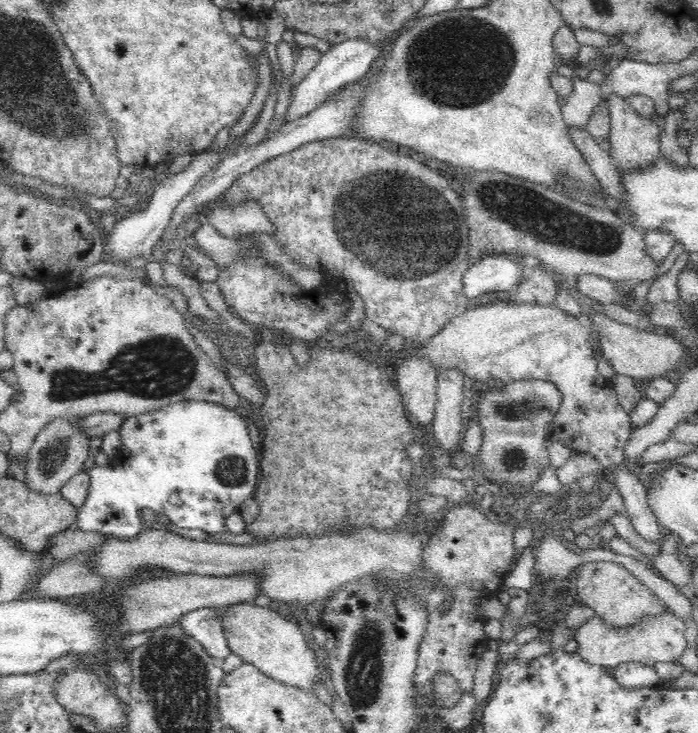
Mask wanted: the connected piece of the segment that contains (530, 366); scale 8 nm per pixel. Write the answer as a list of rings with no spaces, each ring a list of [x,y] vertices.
[[[490,300],[473,309],[467,309],[461,316],[454,316],[436,336],[420,342],[422,357],[436,365],[440,374],[446,369],[458,369],[478,383],[498,379],[504,383],[517,380],[547,380],[562,393],[562,404],[558,414],[548,426],[549,438],[564,444],[573,453],[590,453],[605,471],[622,464],[624,449],[635,429],[630,413],[620,405],[616,391],[611,389],[610,380],[598,371],[598,352],[592,334],[592,319],[582,312],[574,317],[554,305],[510,303]]]

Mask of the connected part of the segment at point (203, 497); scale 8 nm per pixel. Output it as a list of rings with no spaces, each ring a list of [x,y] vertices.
[[[180,400],[124,420],[118,430],[122,446],[117,451],[117,460],[111,466],[94,466],[90,470],[89,494],[84,506],[77,510],[78,529],[128,540],[138,534],[138,528],[126,530],[126,508],[130,508],[134,516],[148,508],[176,527],[200,529],[212,536],[226,534],[224,520],[239,513],[240,504],[253,497],[260,480],[260,453],[252,444],[244,414],[243,408],[230,410],[213,402]]]

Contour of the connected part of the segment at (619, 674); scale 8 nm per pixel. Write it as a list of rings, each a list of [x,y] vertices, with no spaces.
[[[622,662],[611,672],[616,682],[624,688],[655,688],[662,685],[662,680],[654,667],[639,662]]]

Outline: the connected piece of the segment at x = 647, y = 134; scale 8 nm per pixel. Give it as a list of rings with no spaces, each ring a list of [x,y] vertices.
[[[616,93],[607,98],[608,107],[610,107],[610,155],[614,166],[621,174],[628,170],[642,170],[650,164],[654,164],[661,156],[660,152],[660,134],[662,119],[657,117],[642,117],[632,109],[626,97],[617,96]]]

